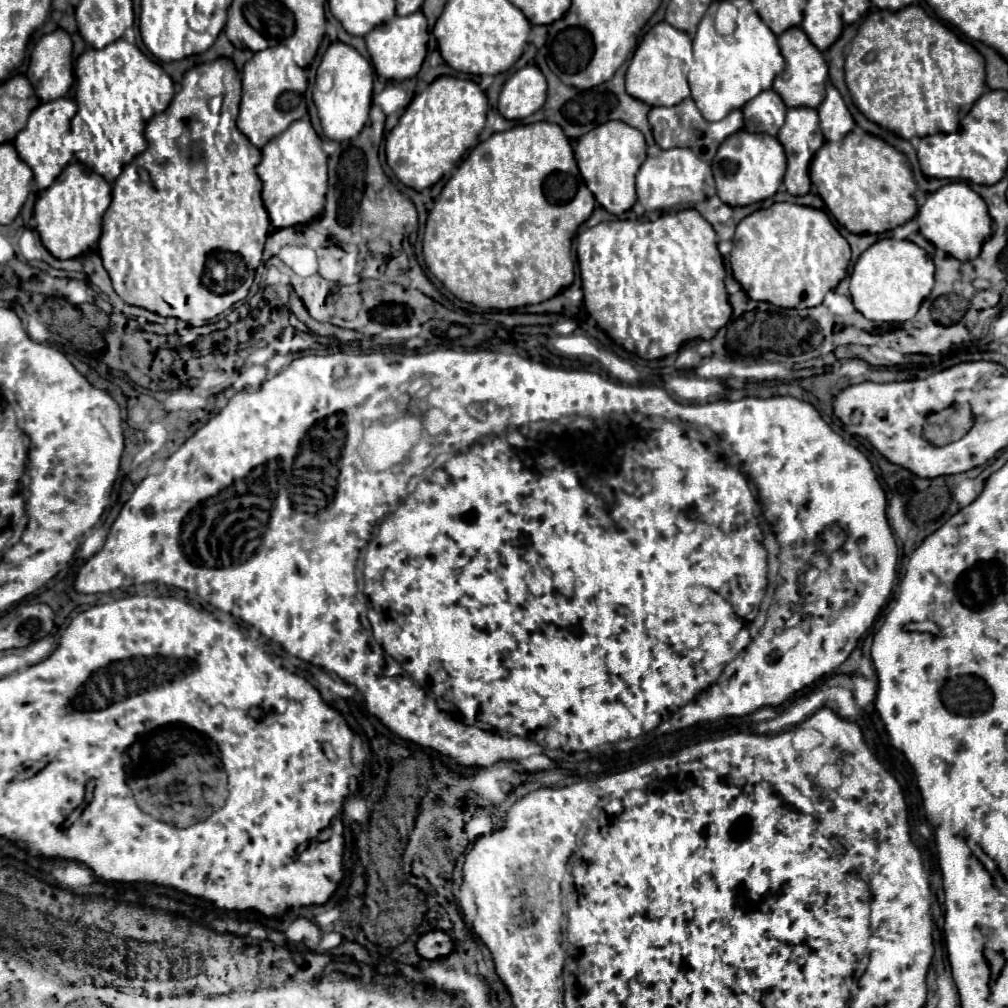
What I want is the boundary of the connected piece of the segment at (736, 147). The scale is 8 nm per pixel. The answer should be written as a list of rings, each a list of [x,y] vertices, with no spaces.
[[[740,130],[728,136],[728,140],[724,140],[724,144],[718,148],[712,160],[712,170],[720,200],[728,206],[748,206],[776,194],[786,172],[786,156],[784,148],[780,148],[780,142],[774,136]]]

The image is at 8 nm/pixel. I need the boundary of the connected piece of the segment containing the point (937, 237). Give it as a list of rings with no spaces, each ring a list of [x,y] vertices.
[[[950,182],[940,190],[928,194],[926,202],[918,210],[916,222],[920,226],[920,234],[928,242],[944,250],[946,254],[958,258],[960,262],[976,258],[984,240],[992,234],[992,218],[988,214],[988,206],[984,198],[978,192],[974,192],[966,182]]]

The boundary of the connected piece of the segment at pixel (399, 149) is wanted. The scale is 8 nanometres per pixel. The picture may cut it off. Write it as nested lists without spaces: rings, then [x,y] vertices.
[[[440,76],[434,82],[417,93],[406,112],[400,116],[396,128],[386,138],[386,162],[396,174],[396,178],[414,188],[414,190],[424,190],[432,184],[436,184],[444,174],[452,172],[458,162],[464,158],[466,152],[470,152],[478,144],[478,134],[484,128],[486,122],[486,110],[488,110],[488,98],[484,90],[474,82],[474,80],[462,80],[462,78],[452,78],[452,76]]]

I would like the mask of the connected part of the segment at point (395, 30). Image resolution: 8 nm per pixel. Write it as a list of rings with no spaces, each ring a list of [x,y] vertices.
[[[422,12],[412,16],[394,16],[392,20],[376,26],[366,34],[366,46],[376,75],[385,80],[408,80],[414,78],[424,62],[428,44],[428,24]]]

